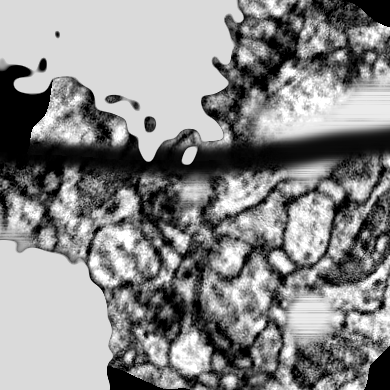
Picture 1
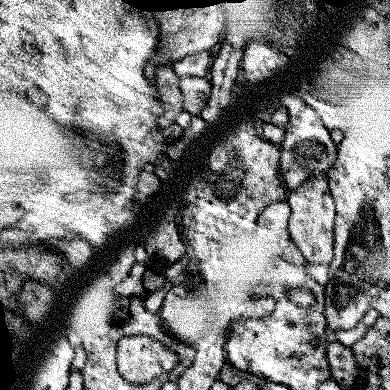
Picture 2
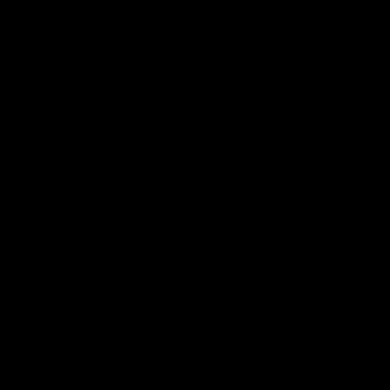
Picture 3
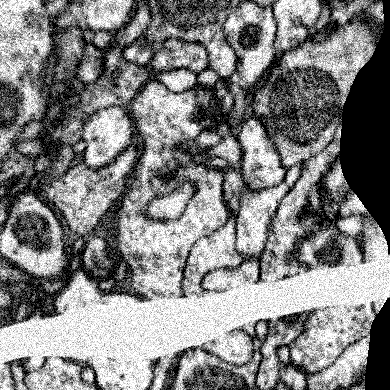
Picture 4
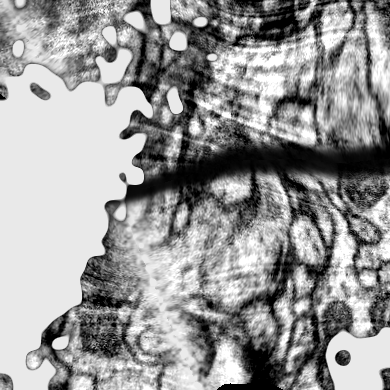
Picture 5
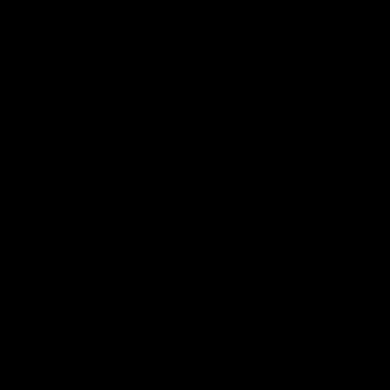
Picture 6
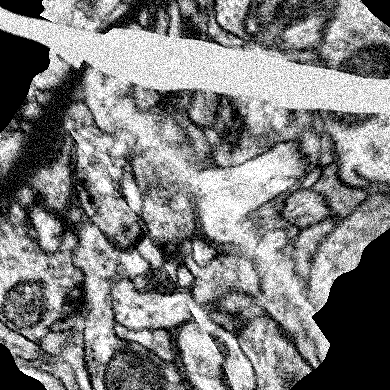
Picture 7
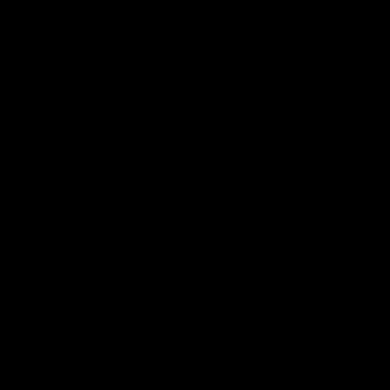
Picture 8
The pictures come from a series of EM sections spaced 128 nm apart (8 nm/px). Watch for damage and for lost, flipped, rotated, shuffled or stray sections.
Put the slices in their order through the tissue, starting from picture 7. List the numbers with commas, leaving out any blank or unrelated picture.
7, 4, 2, 1, 5

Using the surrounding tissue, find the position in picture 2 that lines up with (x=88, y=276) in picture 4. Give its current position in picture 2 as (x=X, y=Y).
(x=150, y=269)

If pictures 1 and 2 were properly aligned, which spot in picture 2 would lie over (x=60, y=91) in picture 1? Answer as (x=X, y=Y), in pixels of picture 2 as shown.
(x=48, y=205)

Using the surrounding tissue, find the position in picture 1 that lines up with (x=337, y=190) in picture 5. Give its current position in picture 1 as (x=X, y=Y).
(x=360, y=227)

